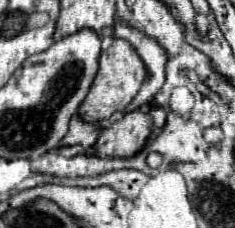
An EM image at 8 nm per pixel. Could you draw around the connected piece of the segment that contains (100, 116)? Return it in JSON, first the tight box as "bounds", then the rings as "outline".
{"bounds":[79,38,147,122],"outline":[[[115,38],[113,44],[107,50],[103,50],[99,56],[99,72],[91,84],[87,98],[79,106],[79,118],[83,122],[101,122],[105,118],[111,118],[111,114],[115,112],[123,112],[129,106],[129,102],[135,98],[145,76],[147,70],[141,58],[137,56],[137,52],[133,50],[133,46],[129,46],[129,42],[121,38]]]}

